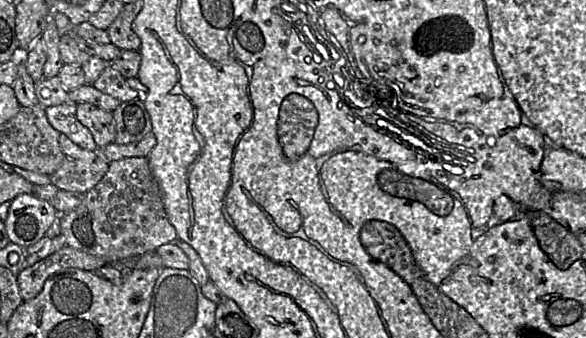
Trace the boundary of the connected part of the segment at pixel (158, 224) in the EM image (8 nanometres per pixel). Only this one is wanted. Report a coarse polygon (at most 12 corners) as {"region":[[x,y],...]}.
{"region":[[147,157],[109,162],[58,218],[121,262],[178,239]]}

